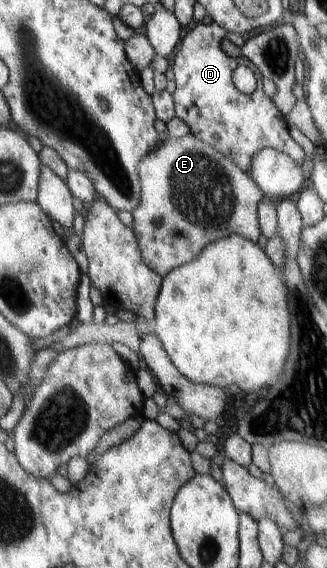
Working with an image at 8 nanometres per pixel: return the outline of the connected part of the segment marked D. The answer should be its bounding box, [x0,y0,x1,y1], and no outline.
[170,22,305,171]

